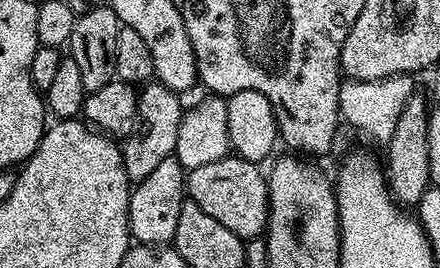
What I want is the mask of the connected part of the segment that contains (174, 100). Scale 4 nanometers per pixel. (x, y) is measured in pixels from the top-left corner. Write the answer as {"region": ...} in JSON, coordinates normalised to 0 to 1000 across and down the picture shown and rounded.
{"region":[[[341,302],[318,328],[311,358],[311,463],[300,496],[280,519],[284,642],[295,687],[320,683],[334,646],[359,623],[361,601],[380,601],[393,578],[398,526],[407,526],[407,466],[416,425],[411,369],[405,343],[380,332],[355,302]]]}

